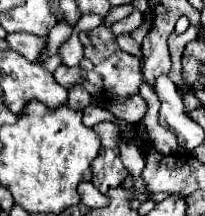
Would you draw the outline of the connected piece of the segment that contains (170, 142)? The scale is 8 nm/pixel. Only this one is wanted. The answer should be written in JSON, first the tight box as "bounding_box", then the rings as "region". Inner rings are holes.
{"bounding_box":[139,83,177,155],"region":[[[143,83],[141,85],[141,91],[139,91],[141,97],[145,97],[145,101],[149,101],[149,111],[143,119],[145,127],[149,129],[149,137],[151,137],[151,145],[155,151],[163,153],[163,155],[173,155],[177,153],[177,139],[173,135],[169,135],[169,131],[165,131],[159,123],[157,123],[157,113],[159,113],[159,97],[153,93],[153,89]]]}

